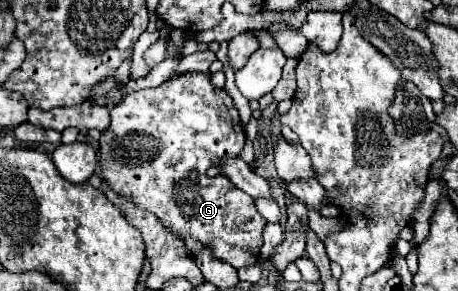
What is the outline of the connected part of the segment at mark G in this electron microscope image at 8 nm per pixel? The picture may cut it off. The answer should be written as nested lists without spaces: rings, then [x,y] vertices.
[[[210,71],[174,75],[156,89],[128,93],[120,105],[110,109],[110,127],[102,131],[98,145],[102,179],[118,195],[126,195],[140,209],[154,213],[176,237],[198,239],[214,257],[236,269],[256,263],[266,219],[258,213],[254,199],[246,197],[240,189],[234,189],[228,177],[208,177],[206,173],[218,157],[236,157],[246,145],[246,133],[238,117],[238,109],[234,113],[232,97],[224,89],[214,87]]]

